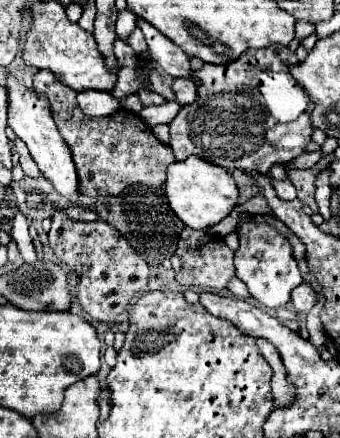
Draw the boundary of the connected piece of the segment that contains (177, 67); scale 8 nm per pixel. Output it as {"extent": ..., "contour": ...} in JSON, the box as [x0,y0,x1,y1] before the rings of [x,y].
{"extent":[137,22,191,78],"contour":[[[137,22],[137,26],[143,30],[143,36],[147,40],[149,52],[153,56],[153,60],[173,78],[177,76],[185,76],[191,74],[191,64],[189,64],[189,56],[183,54],[183,50],[173,44],[169,38],[165,38],[157,28],[149,26],[149,22]]]}

